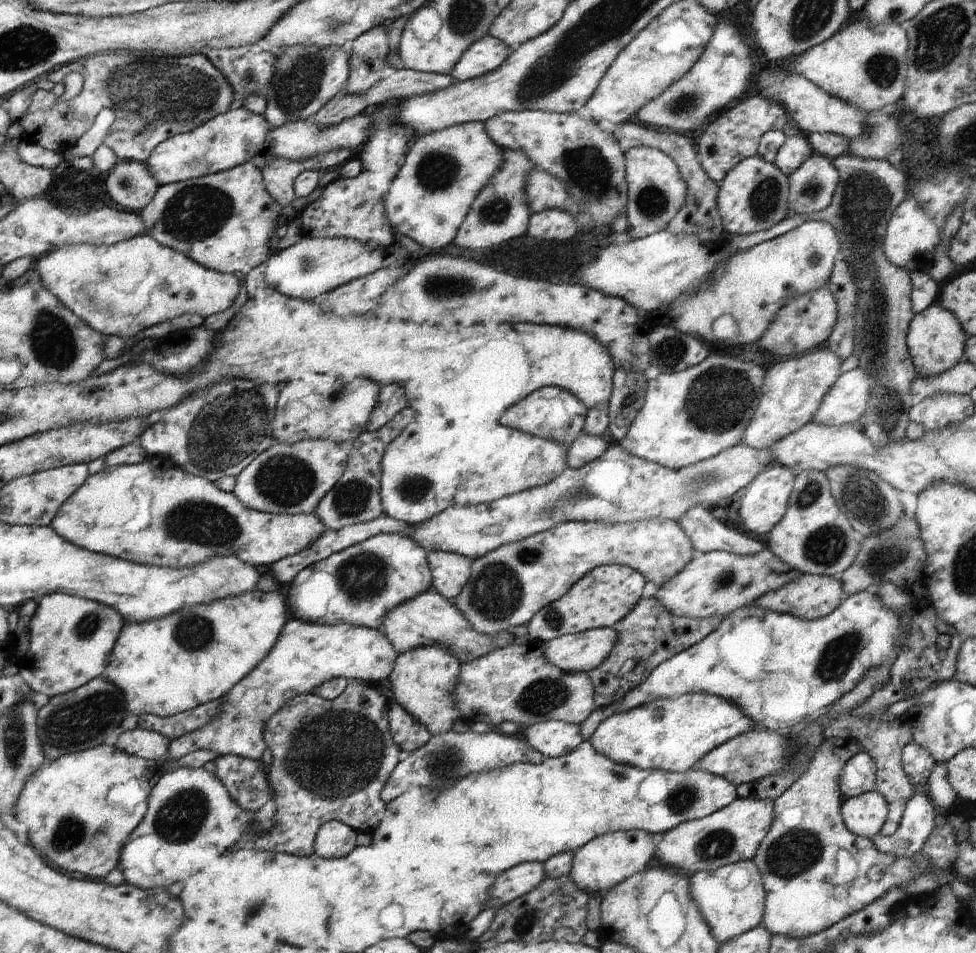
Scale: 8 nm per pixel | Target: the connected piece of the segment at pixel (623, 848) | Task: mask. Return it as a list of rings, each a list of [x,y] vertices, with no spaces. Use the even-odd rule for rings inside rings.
[[[643,830],[616,831],[597,836],[584,846],[577,848],[572,860],[572,870],[568,876],[576,888],[584,890],[589,896],[598,896],[604,900],[616,884],[634,876],[654,864],[654,835]]]

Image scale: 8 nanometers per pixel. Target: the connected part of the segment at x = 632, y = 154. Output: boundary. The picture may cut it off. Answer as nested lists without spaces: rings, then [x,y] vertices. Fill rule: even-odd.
[[[647,146],[630,148],[625,156],[626,186],[628,186],[628,202],[626,218],[628,220],[628,236],[630,240],[644,238],[666,230],[670,221],[686,204],[686,182],[680,170],[670,156],[661,150]]]

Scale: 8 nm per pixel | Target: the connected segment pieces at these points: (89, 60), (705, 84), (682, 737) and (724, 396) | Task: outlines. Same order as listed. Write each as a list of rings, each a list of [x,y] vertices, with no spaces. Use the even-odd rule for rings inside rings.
[[[136,50],[103,51],[80,57],[75,61],[71,60],[55,71],[52,70],[46,78],[46,85],[41,84],[33,93],[33,100],[28,107],[28,112],[17,121],[23,128],[19,140],[39,144],[47,151],[58,152],[59,155],[64,155],[70,147],[78,146],[78,140],[88,132],[102,109],[110,109],[115,112],[115,120],[111,124],[110,132],[104,137],[103,144],[111,148],[121,161],[144,164],[150,154],[154,152],[154,148],[161,142],[190,132],[235,106],[234,92],[232,92],[228,79],[224,78],[222,73],[202,53],[196,52],[186,51],[184,58],[172,58],[167,54],[145,53]],[[70,72],[78,72],[84,79],[81,92],[70,100],[51,100],[49,86],[62,82],[64,76]]]
[[[718,22],[708,46],[690,72],[674,82],[670,88],[666,88],[658,98],[642,106],[636,112],[635,120],[644,126],[668,128],[678,134],[695,130],[708,116],[718,114],[724,106],[728,106],[748,90],[752,72],[752,50],[748,42],[742,40],[740,30],[728,22]]]
[[[697,692],[661,698],[613,714],[602,721],[589,741],[596,752],[622,765],[681,773],[692,769],[694,764],[723,742],[755,727],[764,726],[750,720],[734,702]]]
[[[710,354],[696,366],[674,373],[660,373],[646,384],[645,400],[638,416],[630,424],[626,436],[618,441],[628,454],[681,469],[720,454],[740,444],[760,402],[766,370],[752,361],[742,361],[726,354]]]

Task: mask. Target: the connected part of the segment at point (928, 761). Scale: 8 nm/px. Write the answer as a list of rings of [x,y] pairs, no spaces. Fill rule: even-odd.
[[[914,742],[902,750],[901,763],[906,776],[913,785],[928,782],[935,765],[932,756],[922,746],[918,746]]]

